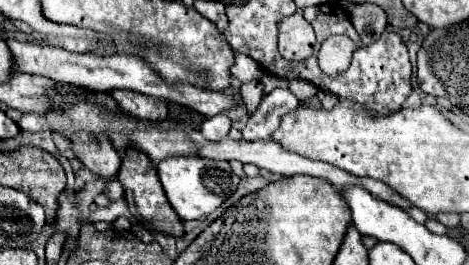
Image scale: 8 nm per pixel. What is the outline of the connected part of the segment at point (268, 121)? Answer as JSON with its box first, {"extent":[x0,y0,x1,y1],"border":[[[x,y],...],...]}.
{"extent":[243,89,299,141],"border":[[[273,89],[269,95],[263,97],[257,113],[249,119],[247,127],[243,129],[243,137],[249,141],[271,137],[279,127],[281,117],[293,111],[297,105],[299,105],[299,99],[291,91]]]}

